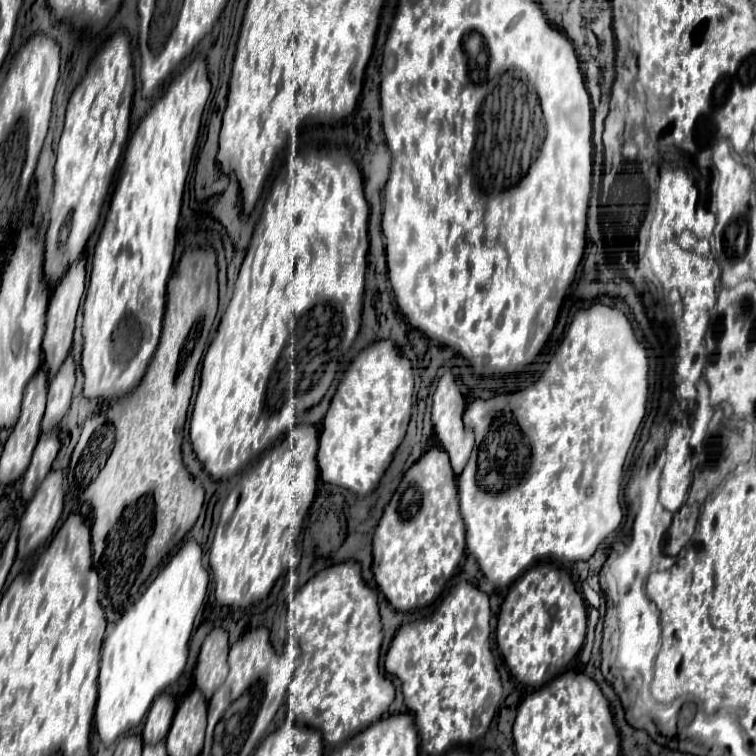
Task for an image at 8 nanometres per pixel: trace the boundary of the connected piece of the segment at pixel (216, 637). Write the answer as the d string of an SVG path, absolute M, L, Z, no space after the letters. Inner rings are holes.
M214 628L202 644L194 680L196 688L206 696L206 700L212 698L212 692L216 692L216 688L220 688L228 676L228 648L228 634L222 628Z

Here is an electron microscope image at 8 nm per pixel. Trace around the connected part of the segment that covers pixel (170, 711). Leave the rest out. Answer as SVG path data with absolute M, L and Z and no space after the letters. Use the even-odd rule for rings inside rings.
M158 696L148 712L148 718L146 718L146 726L144 726L144 744L156 744L160 740L166 738L168 734L168 728L172 724L172 718L174 718L174 712L176 712L176 700L172 696Z

